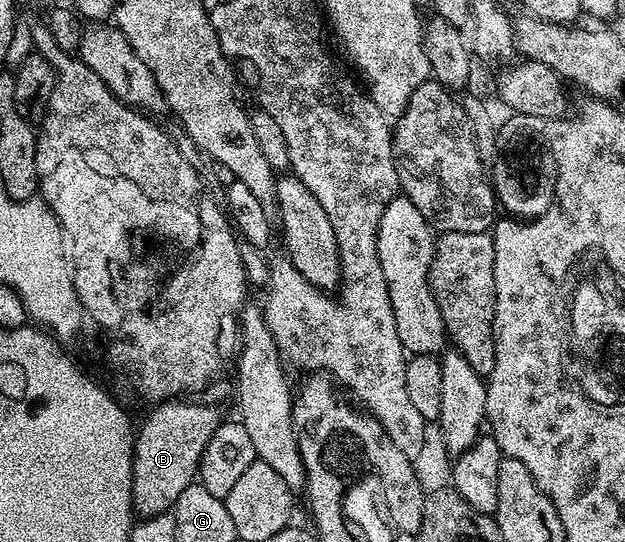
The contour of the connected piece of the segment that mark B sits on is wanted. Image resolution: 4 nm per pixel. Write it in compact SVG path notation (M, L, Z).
M171 401L164 411L155 411L133 435L131 453L131 506L140 516L172 510L190 483L196 482L199 462L213 433L221 422L219 411L211 403Z

